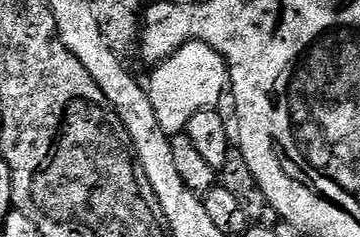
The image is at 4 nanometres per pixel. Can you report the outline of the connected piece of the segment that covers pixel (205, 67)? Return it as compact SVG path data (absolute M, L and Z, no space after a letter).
M188 41L176 48L162 63L154 68L151 83L146 84L149 101L153 101L153 113L167 136L186 132L189 120L201 109L215 109L229 91L227 61L217 49L207 42Z

